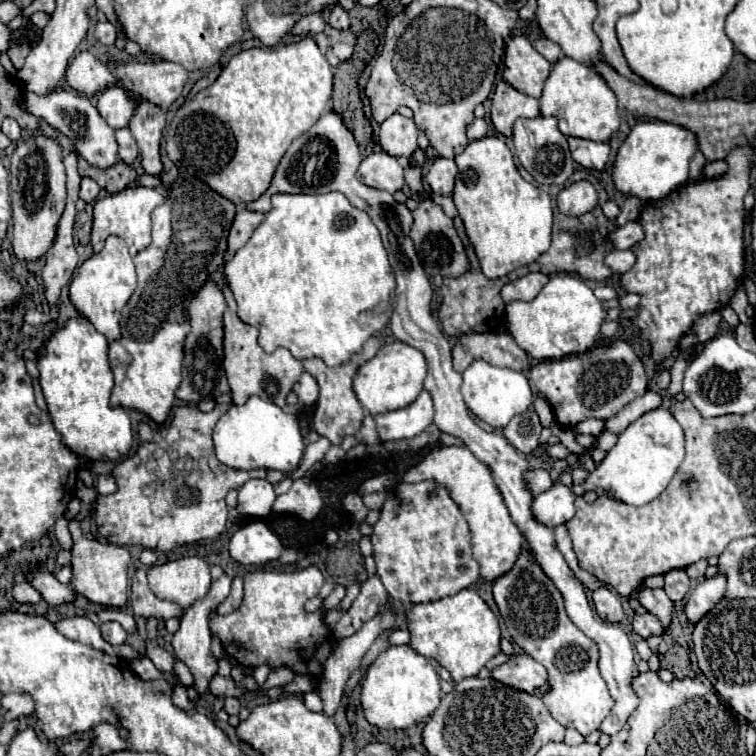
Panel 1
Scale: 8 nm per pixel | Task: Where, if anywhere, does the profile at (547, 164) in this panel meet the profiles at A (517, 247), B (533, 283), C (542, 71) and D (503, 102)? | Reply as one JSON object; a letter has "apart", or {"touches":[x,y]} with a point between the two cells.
{"A":{"touches":[514,157]},"B":"apart","C":"apart","D":{"touches":[519,118]}}

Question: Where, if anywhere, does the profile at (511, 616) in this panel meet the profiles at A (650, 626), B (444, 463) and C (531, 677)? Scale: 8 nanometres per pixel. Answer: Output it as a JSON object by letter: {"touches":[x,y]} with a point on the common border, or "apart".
{"A":"apart","B":{"touches":[509,568]},"C":{"touches":[542,666]}}

